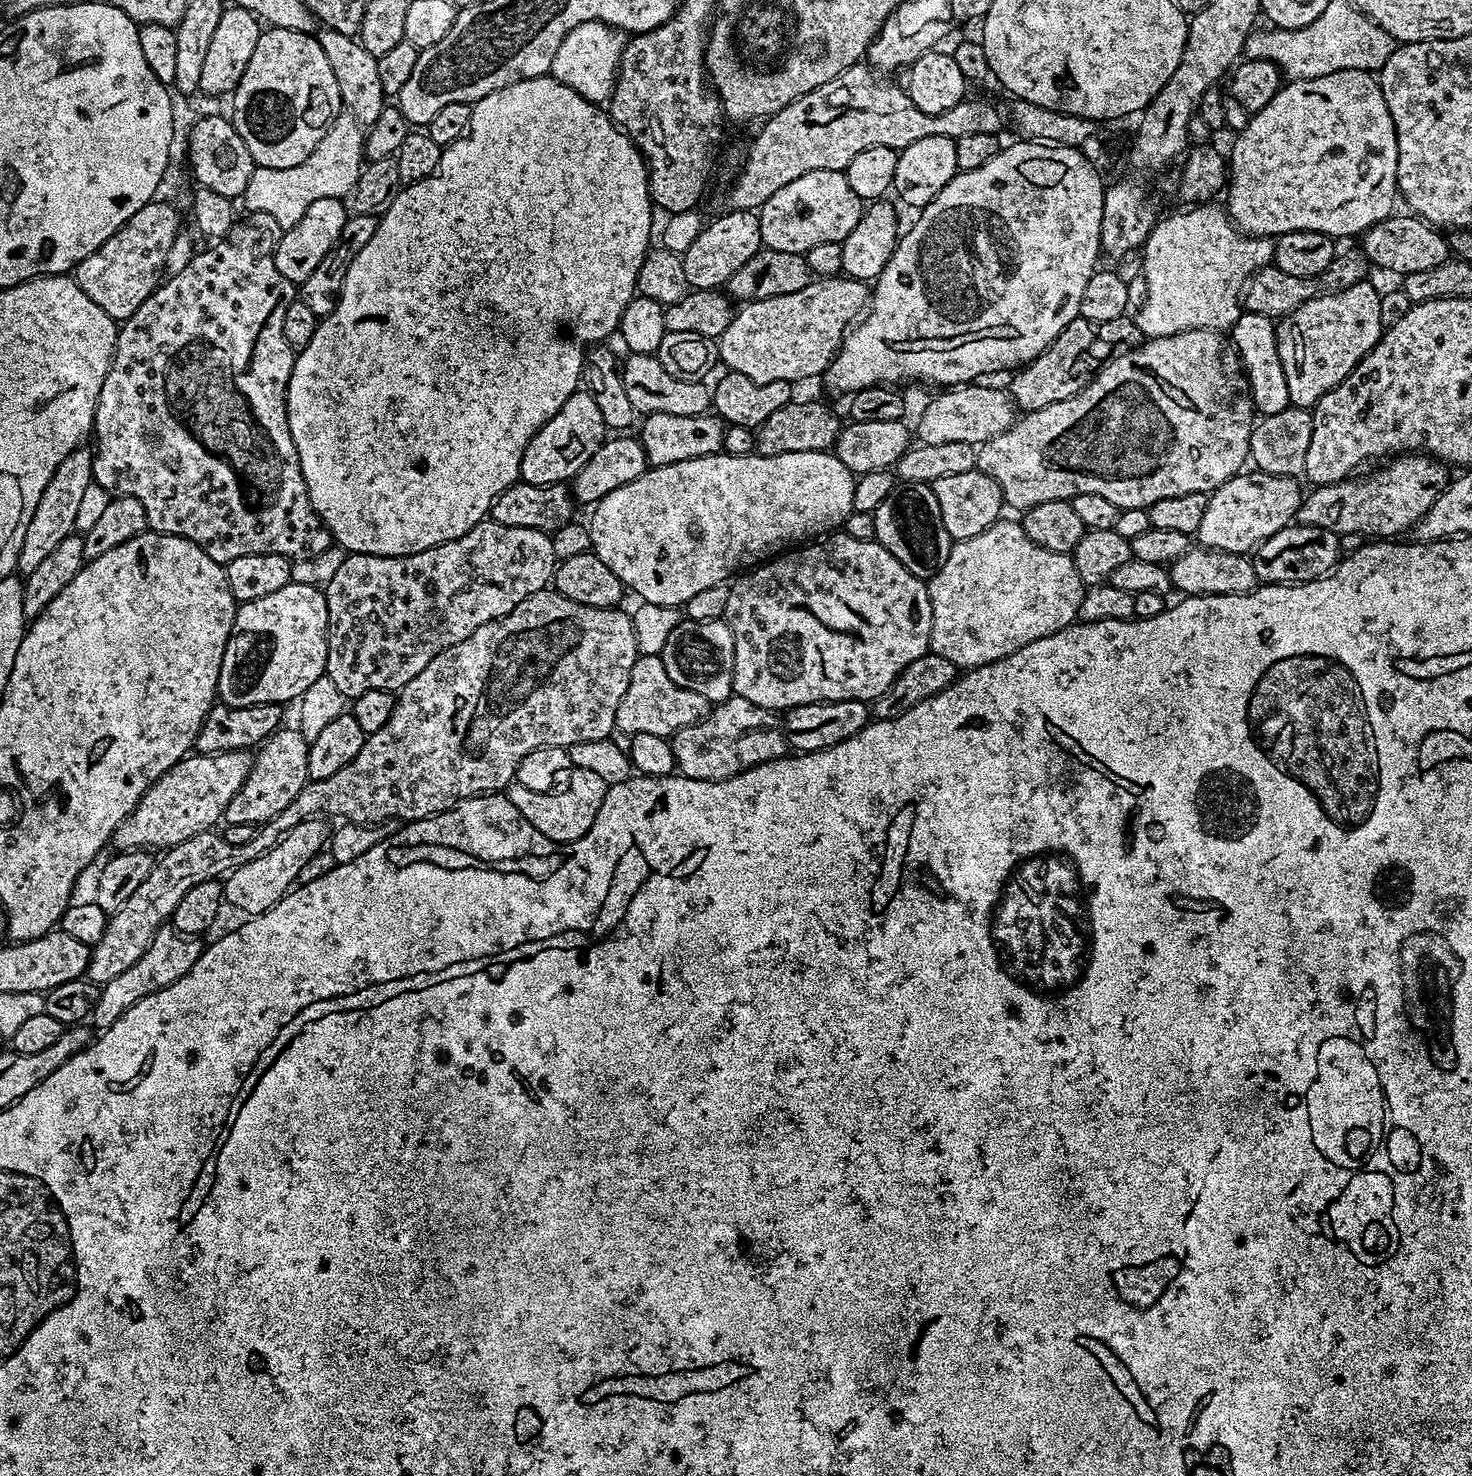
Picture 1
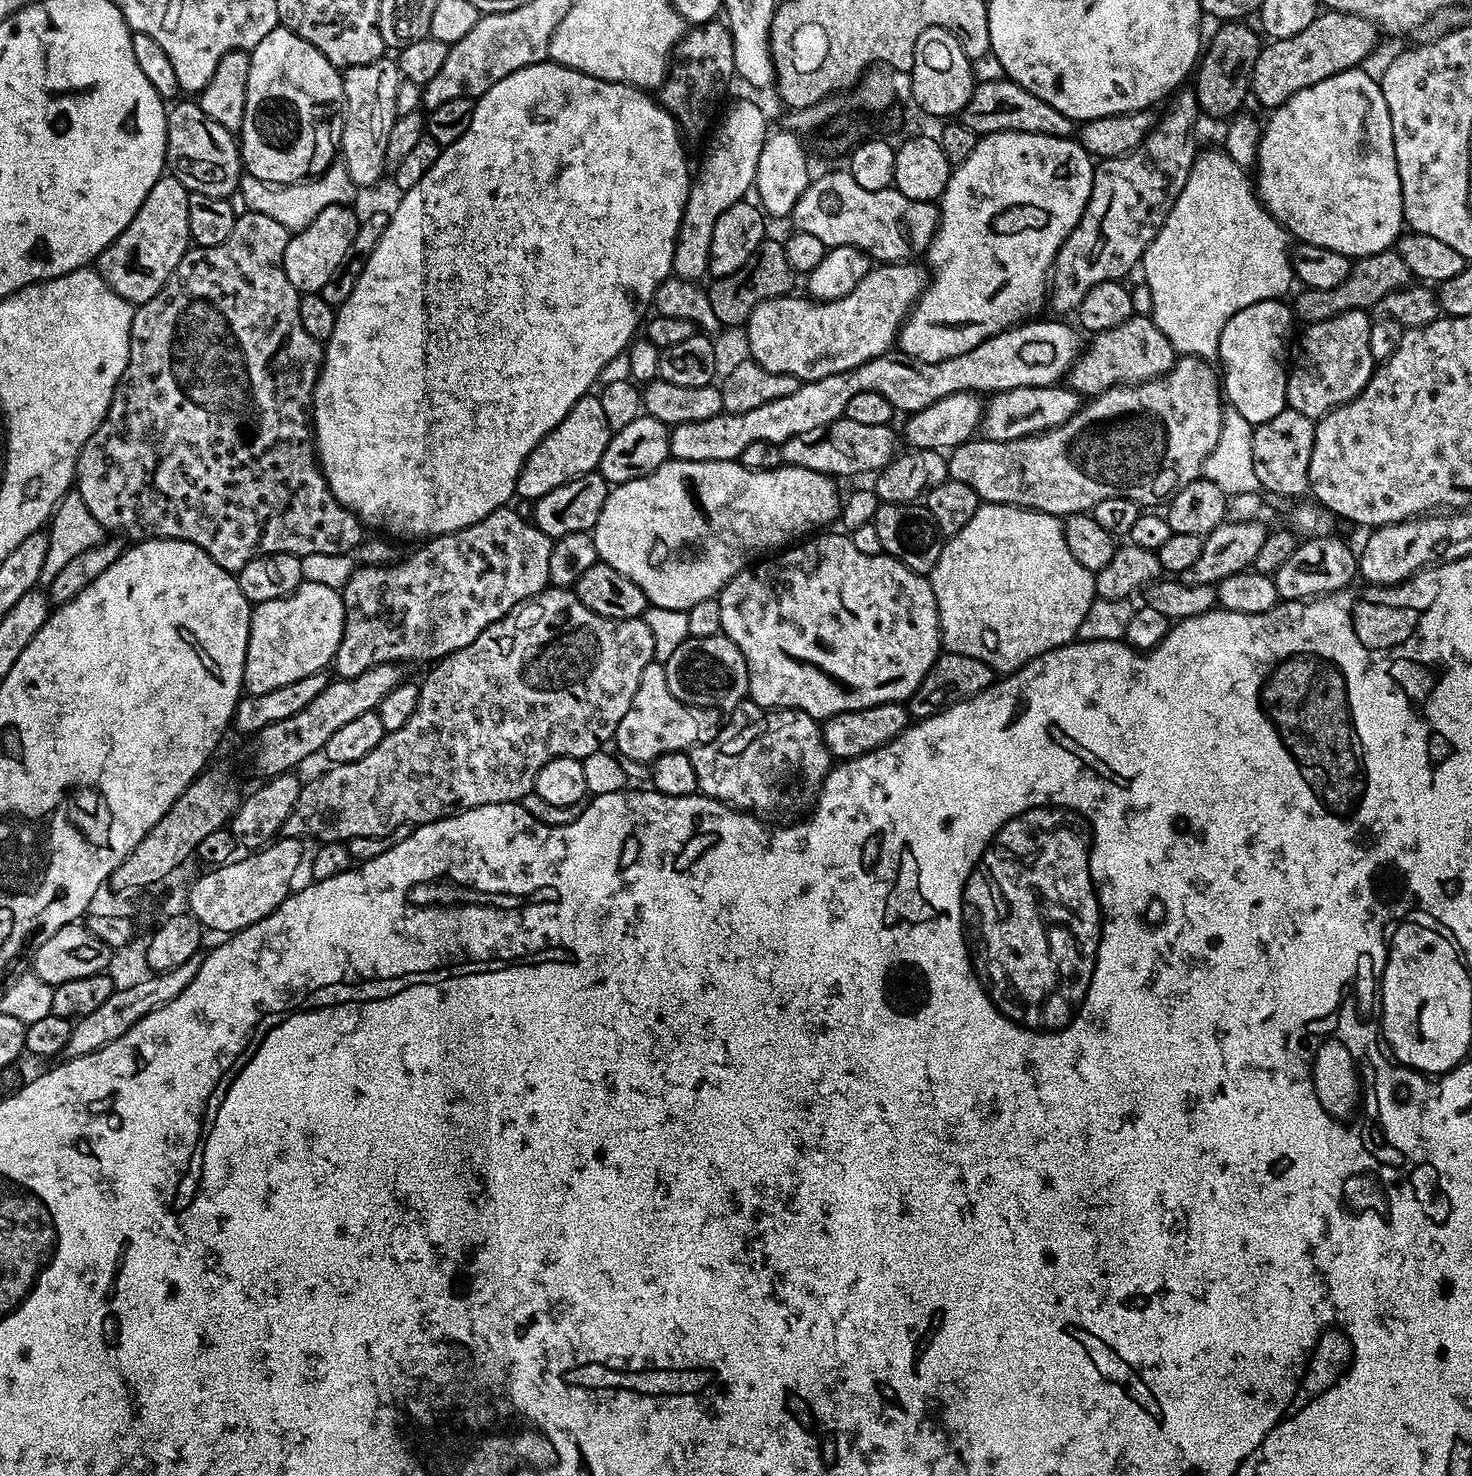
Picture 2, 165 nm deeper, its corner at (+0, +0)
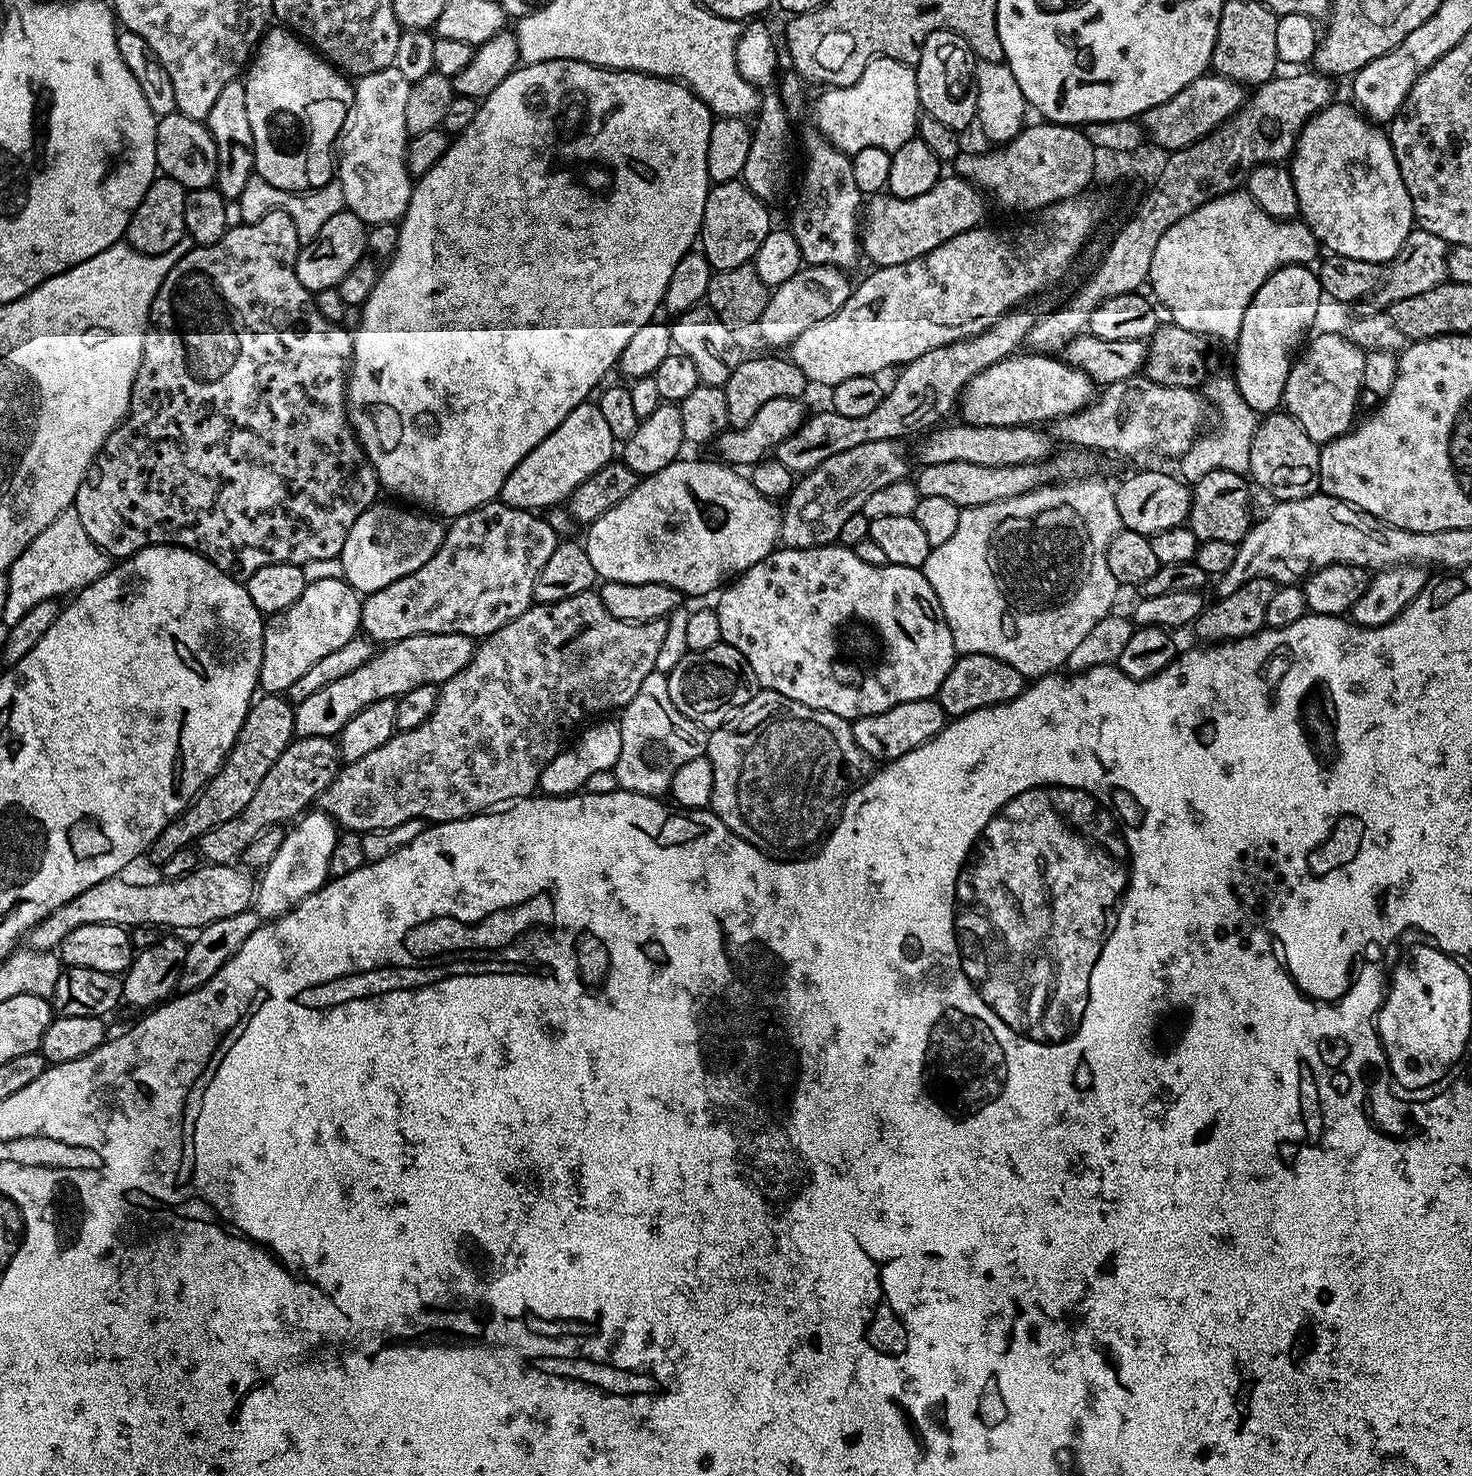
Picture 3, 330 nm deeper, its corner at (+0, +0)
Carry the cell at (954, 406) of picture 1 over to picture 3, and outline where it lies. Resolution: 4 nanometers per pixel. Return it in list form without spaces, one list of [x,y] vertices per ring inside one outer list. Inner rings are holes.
[[[1141,374],[1103,385],[1098,398],[1082,410],[1060,417],[1051,425],[1050,432],[1057,441],[1062,440],[1076,450],[1097,448],[1120,456],[1157,452],[1160,456],[1179,458],[1201,435],[1204,408],[1205,397],[1197,389],[1158,386],[1158,382],[1150,382],[1148,376]]]

